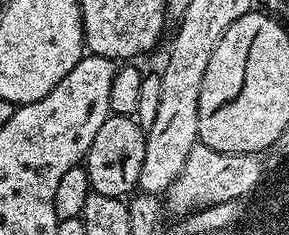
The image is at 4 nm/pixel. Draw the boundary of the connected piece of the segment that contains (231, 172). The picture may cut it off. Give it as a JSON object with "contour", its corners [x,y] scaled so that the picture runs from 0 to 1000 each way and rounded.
{"contour":[[[675,617],[637,719],[595,770],[581,817],[581,881],[606,898],[616,923],[682,885],[747,872],[754,860],[803,855],[806,847],[848,851],[893,796],[907,740],[920,728],[920,694],[903,655],[862,660],[858,651],[761,651],[747,634],[720,634]]]}

